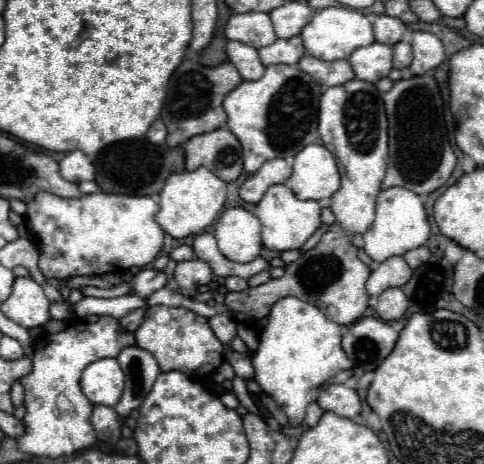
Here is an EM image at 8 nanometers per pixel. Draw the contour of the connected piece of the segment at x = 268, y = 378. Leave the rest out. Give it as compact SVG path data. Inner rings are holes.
M292 296L282 298L272 306L266 328L260 334L260 346L252 356L254 380L284 410L292 426L298 426L304 420L306 406L316 400L326 382L340 372L352 370L340 340L340 326L328 320L318 306Z

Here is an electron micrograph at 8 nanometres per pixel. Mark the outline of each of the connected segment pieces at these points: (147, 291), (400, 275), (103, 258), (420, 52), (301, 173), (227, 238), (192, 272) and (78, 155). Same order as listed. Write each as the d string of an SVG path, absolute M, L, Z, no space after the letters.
M148 268L148 270L140 270L140 272L134 276L132 286L134 286L134 292L136 292L138 296L146 298L146 296L150 296L152 292L164 288L166 282L168 282L166 272L158 272L158 270Z
M392 256L384 262L380 262L368 282L366 282L366 292L368 296L380 296L386 288L392 286L404 286L412 276L412 270L408 268L408 264L402 260L402 256Z
M38 192L26 206L32 240L40 248L40 272L46 278L66 280L72 276L100 276L132 266L146 268L164 244L164 232L154 220L160 206L150 196L96 192L80 198L60 198L50 192Z
M414 32L412 52L414 52L414 60L408 68L410 76L422 76L422 74L430 72L430 70L438 68L446 58L440 38L436 38L430 32Z
M322 144L302 148L294 158L294 172L286 182L300 200L330 198L340 188L334 156Z
M243 206L224 210L220 214L218 222L216 222L214 236L218 240L220 252L228 260L234 260L234 262L250 262L250 260L258 258L260 256L260 250L262 250L262 240L260 240L260 236L262 236L262 222L256 216L256 206L249 210Z
M188 260L188 262L178 262L174 270L174 282L178 288L188 288L196 290L198 286L204 286L212 280L212 270L206 262L202 260Z
M74 150L60 160L60 174L66 180L78 184L82 180L94 180L94 166L84 152Z

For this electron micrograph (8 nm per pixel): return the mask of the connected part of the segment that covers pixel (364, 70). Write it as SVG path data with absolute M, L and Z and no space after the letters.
M374 42L370 46L354 50L348 62L358 80L366 80L374 84L386 78L388 72L392 70L392 46Z

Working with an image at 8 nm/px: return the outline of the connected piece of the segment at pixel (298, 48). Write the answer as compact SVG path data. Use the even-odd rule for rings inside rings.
M298 36L290 40L276 40L270 46L264 46L258 50L260 60L264 66L270 64L296 64L304 56L304 46Z

